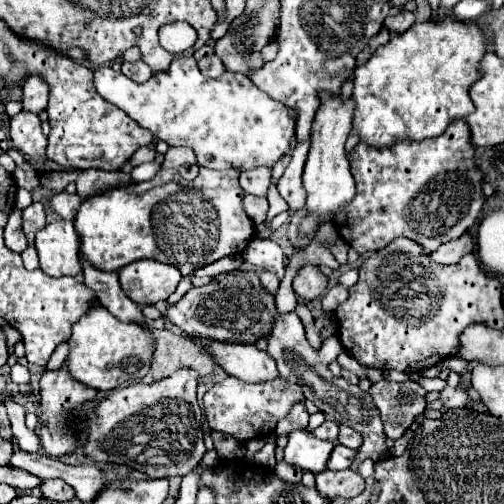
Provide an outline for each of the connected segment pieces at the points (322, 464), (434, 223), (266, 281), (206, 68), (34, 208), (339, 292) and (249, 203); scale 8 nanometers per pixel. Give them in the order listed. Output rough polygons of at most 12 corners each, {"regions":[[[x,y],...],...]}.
{"regions":[[[307,430],[289,434],[285,462],[319,474],[333,448]],[[465,120],[423,142],[357,144],[335,228],[359,254],[427,252],[485,200]],[[271,272],[259,276],[269,294],[277,294],[279,278]],[[207,56],[199,62],[205,76],[219,78],[225,72],[217,56]],[[33,202],[23,210],[23,232],[33,244],[45,226],[45,208]],[[335,284],[323,296],[323,308],[335,310],[349,298],[349,288]],[[245,196],[243,208],[255,225],[264,223],[267,198]]]}

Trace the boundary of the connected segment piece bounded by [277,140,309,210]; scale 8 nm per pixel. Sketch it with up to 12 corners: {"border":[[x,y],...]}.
{"border":[[309,140],[297,142],[277,184],[289,210],[305,206],[301,184]]}

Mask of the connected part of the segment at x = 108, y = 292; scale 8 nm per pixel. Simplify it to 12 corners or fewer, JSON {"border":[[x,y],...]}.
{"border":[[85,260],[85,282],[119,320],[145,326],[141,308],[125,296],[117,274]]}

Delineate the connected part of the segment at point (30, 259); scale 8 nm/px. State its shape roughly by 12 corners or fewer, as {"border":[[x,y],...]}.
{"border":[[33,246],[21,254],[27,270],[39,268],[37,250]]}

